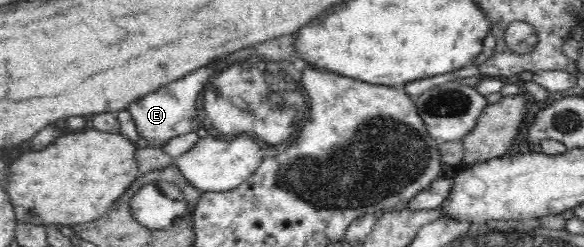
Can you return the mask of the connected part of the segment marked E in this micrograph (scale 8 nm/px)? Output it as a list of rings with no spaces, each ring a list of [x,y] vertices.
[[[218,60],[200,66],[199,69],[158,88],[155,92],[144,94],[129,105],[127,110],[136,124],[139,135],[145,138],[147,147],[162,147],[173,137],[197,133],[200,128],[200,121],[197,117],[197,98],[208,85],[207,80],[215,72]]]

